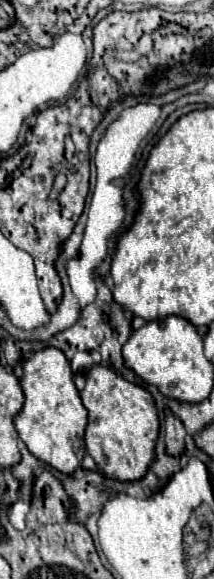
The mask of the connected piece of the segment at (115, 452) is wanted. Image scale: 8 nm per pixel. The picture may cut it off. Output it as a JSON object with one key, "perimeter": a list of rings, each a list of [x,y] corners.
{"perimeter":[[[103,363],[89,369],[85,379],[87,383],[81,391],[81,401],[89,411],[89,425],[85,431],[87,453],[107,479],[121,483],[143,479],[155,461],[155,441],[159,435],[159,415],[151,393],[125,381]]]}

